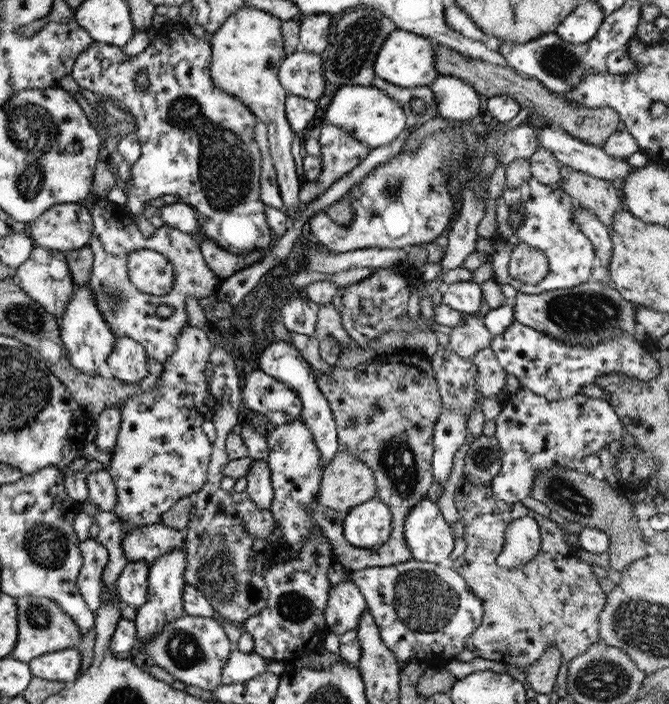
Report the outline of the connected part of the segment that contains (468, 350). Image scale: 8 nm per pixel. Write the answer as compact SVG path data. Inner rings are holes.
M482 315L464 316L463 322L449 334L449 347L455 354L468 360L474 359L479 351L490 346L493 336L484 326Z

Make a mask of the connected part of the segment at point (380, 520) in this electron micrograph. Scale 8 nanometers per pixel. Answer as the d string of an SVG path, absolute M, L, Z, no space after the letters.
M376 498L354 506L341 518L344 538L356 548L372 549L390 540L392 513Z

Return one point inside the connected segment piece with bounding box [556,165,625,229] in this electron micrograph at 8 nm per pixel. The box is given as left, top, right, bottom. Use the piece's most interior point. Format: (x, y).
(602, 197)

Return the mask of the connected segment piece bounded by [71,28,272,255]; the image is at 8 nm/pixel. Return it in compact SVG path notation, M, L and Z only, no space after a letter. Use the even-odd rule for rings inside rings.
M178 28L174 38L158 37L138 54L125 56L121 47L92 41L76 58L72 78L81 88L102 95L110 106L117 108L119 116L129 111L136 118L136 135L141 146L138 161L131 166L126 184L126 207L133 215L142 215L150 200L164 194L174 194L177 202L186 203L198 211L202 239L212 239L232 253L250 253L256 249L272 248L272 232L268 226L264 202L260 198L260 171L262 154L253 138L254 125L258 122L250 108L238 98L216 88L210 78L212 48L209 36L197 38L186 28ZM143 70L149 79L146 92L136 85L138 72Z

